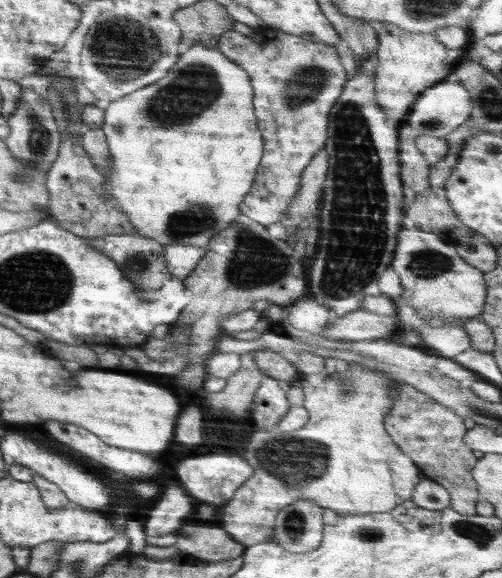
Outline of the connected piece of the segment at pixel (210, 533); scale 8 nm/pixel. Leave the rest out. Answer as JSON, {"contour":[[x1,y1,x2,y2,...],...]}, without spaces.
{"contour":[[180,526,176,532,146,538,148,546,170,546,176,540,176,548,198,557,202,561,218,562,242,556,245,547,231,540,221,526]]}

